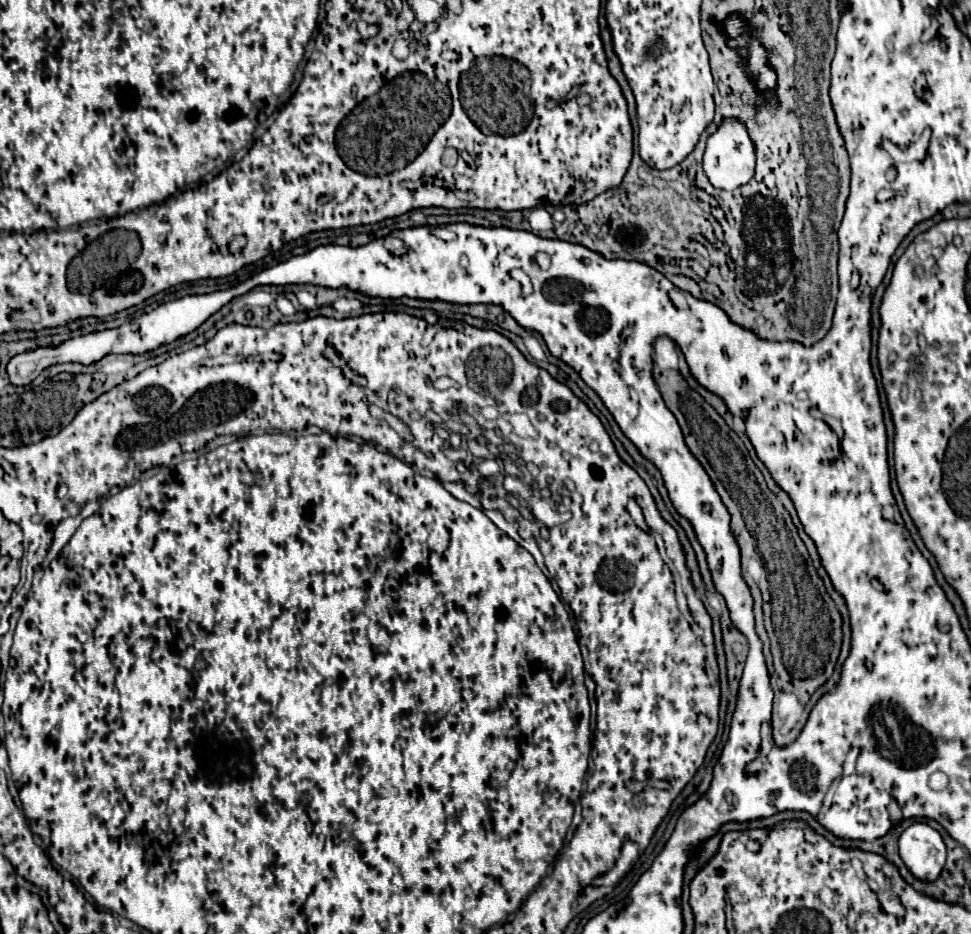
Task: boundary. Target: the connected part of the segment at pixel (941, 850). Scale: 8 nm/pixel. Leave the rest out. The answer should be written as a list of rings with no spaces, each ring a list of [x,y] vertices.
[[[913,824],[899,838],[899,856],[917,880],[935,882],[945,866],[945,844],[935,828]]]

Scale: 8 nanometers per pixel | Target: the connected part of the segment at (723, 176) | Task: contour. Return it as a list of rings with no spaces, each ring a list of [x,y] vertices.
[[[723,120],[723,124],[719,124],[719,128],[707,138],[707,146],[703,154],[703,170],[709,182],[721,190],[735,190],[753,178],[755,148],[751,138],[747,136],[745,124],[739,124],[739,120]]]

